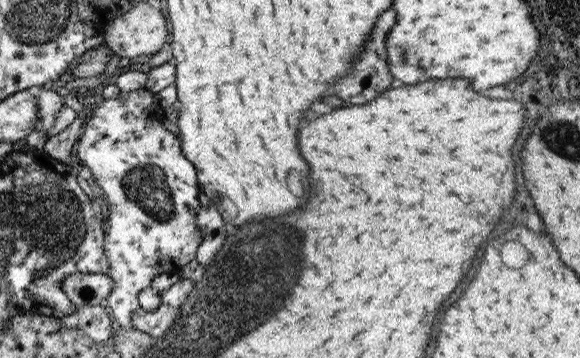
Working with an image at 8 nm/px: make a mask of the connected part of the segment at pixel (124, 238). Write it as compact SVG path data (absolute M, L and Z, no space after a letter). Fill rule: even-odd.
M143 88L135 91L121 92L117 99L104 99L104 101L87 116L83 123L82 134L75 145L77 146L77 157L81 160L82 164L87 165L87 167L91 169L91 173L93 173L98 187L101 187L103 193L105 193L107 209L104 213L106 217L104 222L109 225L109 233L107 233L107 237L104 237L103 249L107 261L109 261L109 270L107 270L106 274L107 277L113 279L113 290L109 292L105 306L111 309L110 312L113 313L113 319L116 319L117 323L121 325L120 327L123 328L133 326L133 312L139 308L137 295L139 295L143 289L147 289L147 287L151 285L152 279L157 277L157 275L161 275L161 273L179 273L183 265L187 265L187 263L196 259L197 249L201 240L203 240L200 232L196 229L197 212L199 212L199 208L201 207L199 203L199 194L201 191L198 187L197 170L195 166L193 166L193 163L182 153L181 139L163 125L163 119L164 107L160 105L160 102L156 99L156 95L153 94L151 90Z

